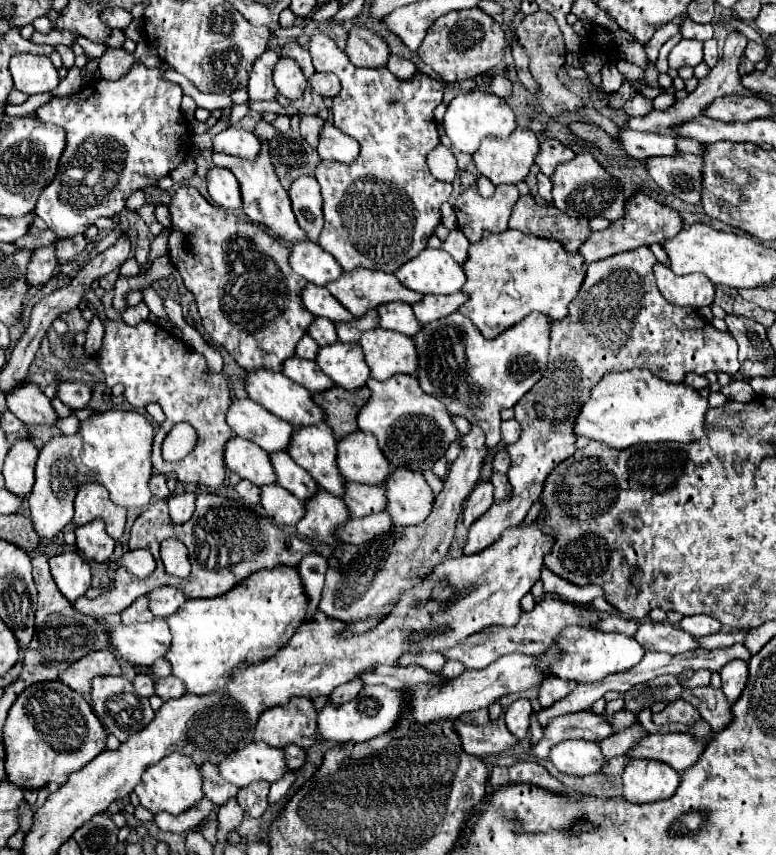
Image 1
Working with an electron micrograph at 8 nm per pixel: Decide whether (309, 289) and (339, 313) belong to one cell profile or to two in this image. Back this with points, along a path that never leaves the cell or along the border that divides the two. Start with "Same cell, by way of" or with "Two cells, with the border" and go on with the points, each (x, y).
Same cell, by way of (320, 312)

